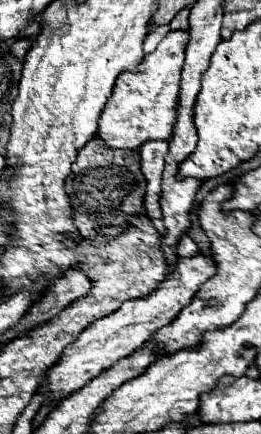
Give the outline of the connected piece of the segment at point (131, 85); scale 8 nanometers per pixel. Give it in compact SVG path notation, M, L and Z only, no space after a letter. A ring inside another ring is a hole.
M177 30L169 32L165 40L157 46L153 54L147 54L135 72L123 72L115 86L113 94L107 100L101 118L99 118L99 132L97 136L109 148L127 148L139 150L149 140L167 140L173 124L175 124L175 110L179 98L179 80L181 68L185 62L185 46L189 40L189 32Z

